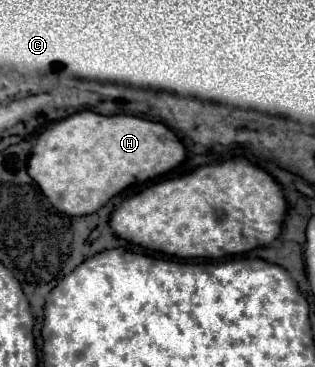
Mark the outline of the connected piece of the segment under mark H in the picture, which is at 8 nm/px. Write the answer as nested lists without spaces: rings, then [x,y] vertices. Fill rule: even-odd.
[[[92,111],[74,113],[48,127],[36,141],[28,161],[28,175],[40,185],[48,201],[62,213],[86,215],[100,209],[108,199],[124,191],[138,179],[156,179],[186,159],[182,141],[162,123],[152,123],[132,115],[98,115]]]

